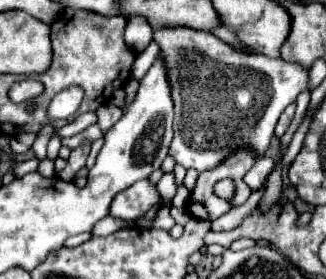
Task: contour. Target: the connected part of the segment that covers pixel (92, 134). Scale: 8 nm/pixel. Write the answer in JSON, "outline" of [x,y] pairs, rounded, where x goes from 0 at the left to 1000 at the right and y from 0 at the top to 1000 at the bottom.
{"outline":[[[285,444],[285,452],[273,452],[267,466],[255,466],[248,480],[224,487],[224,495],[206,495],[206,502],[199,502],[199,523],[212,523],[212,530],[224,538],[224,530],[261,516],[261,509],[291,509],[298,495],[310,495],[310,466],[304,466],[298,444]]]}

